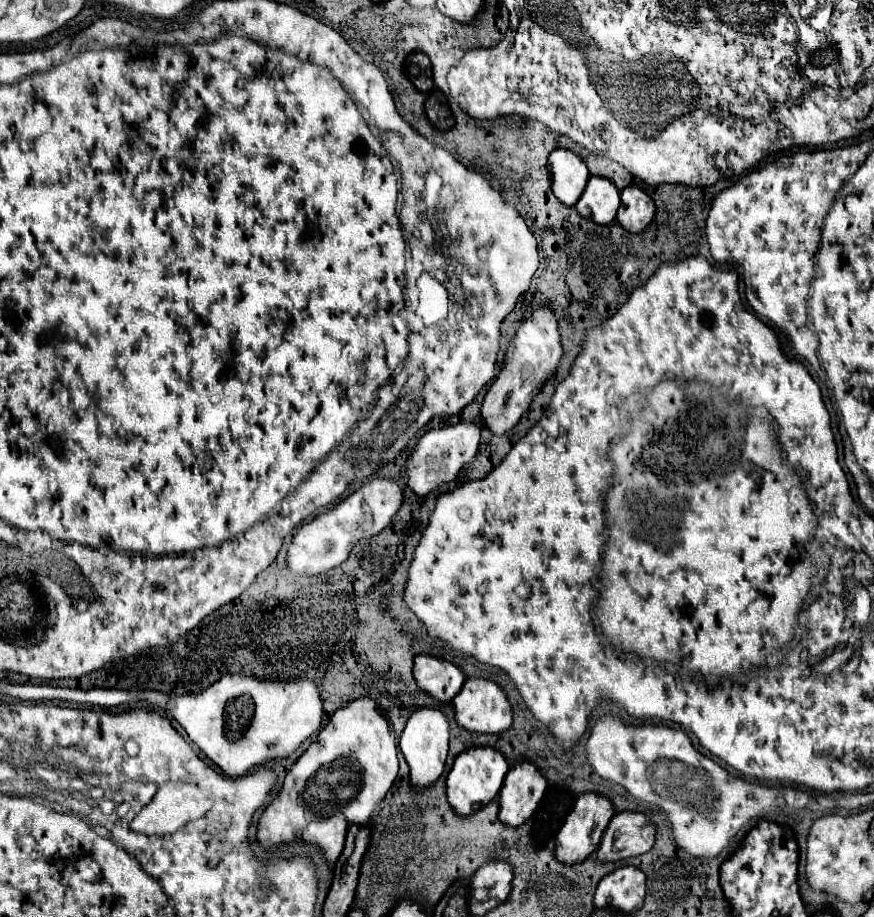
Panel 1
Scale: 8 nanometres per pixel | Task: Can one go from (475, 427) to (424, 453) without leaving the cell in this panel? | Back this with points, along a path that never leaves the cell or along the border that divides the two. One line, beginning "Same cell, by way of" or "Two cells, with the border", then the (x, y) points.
Same cell, by way of (447, 437)

